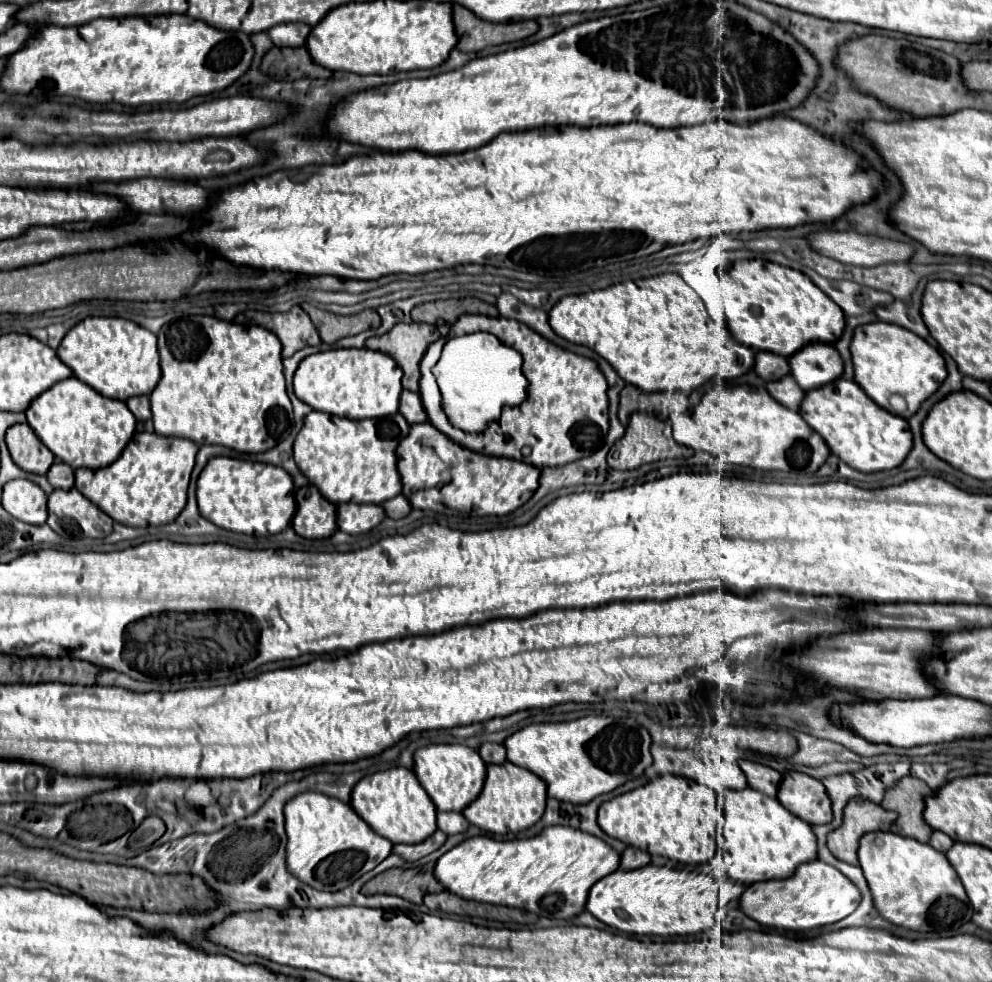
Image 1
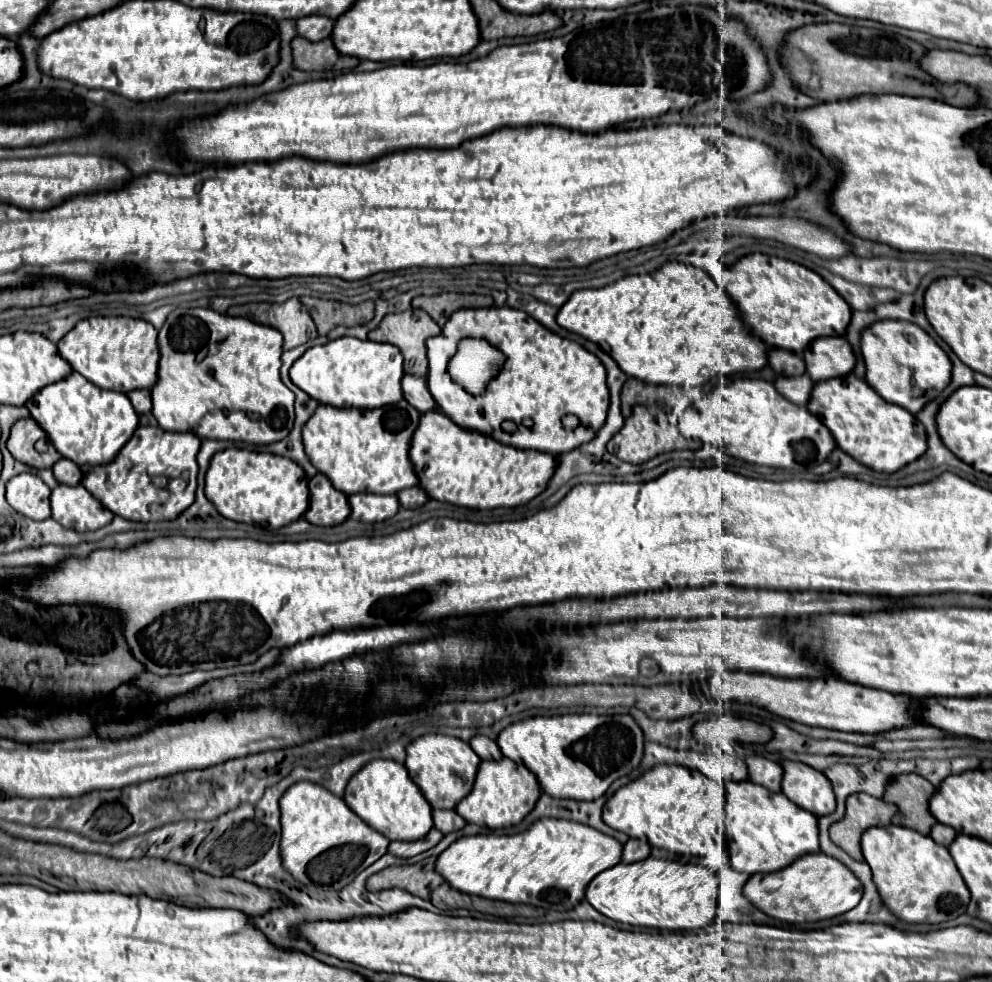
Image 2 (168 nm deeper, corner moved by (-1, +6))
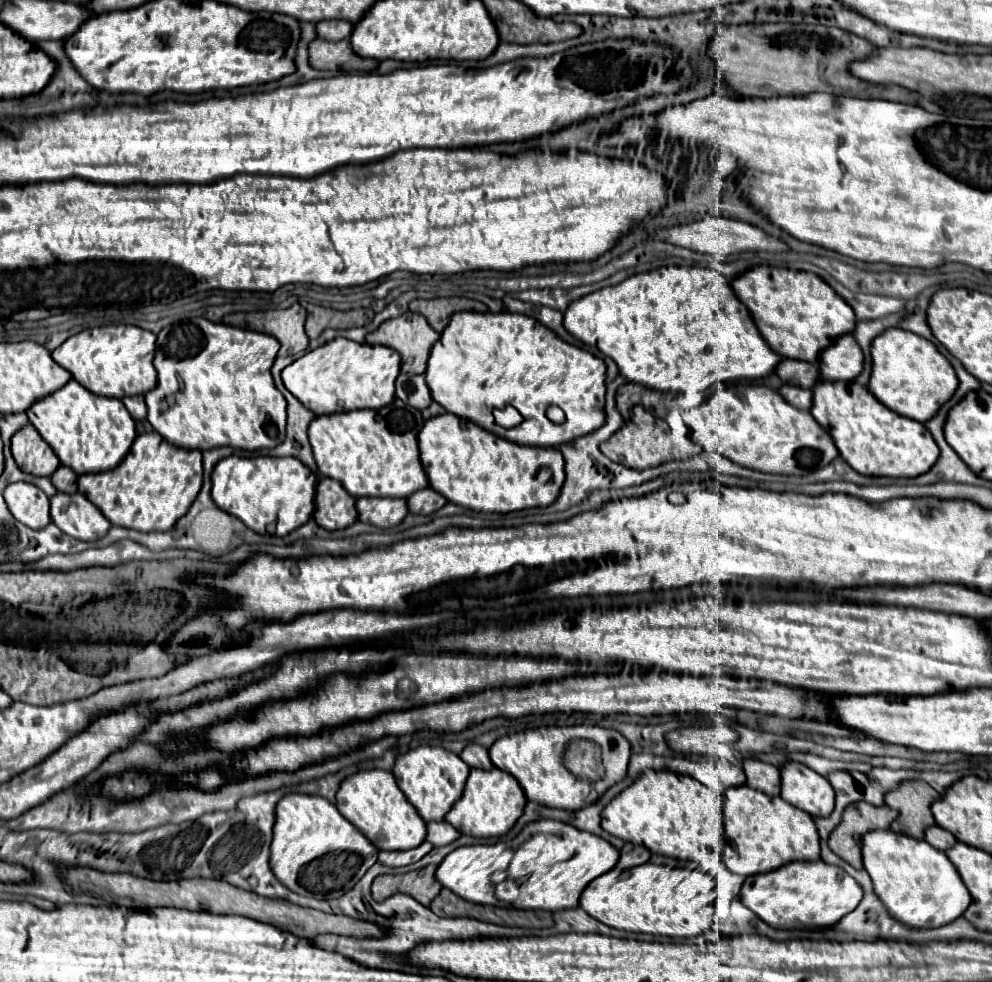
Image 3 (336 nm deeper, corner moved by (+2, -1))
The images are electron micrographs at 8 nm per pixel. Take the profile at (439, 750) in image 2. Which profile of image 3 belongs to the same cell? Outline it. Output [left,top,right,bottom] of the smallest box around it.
[393,746,469,822]

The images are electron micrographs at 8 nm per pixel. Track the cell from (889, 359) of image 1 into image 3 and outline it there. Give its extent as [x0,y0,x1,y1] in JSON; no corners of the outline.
[869,328,957,422]

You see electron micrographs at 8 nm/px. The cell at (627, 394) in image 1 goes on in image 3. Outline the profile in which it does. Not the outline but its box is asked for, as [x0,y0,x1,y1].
[617,382,644,420]

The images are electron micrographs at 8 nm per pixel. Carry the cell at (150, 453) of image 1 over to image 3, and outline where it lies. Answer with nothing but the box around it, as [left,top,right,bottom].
[79,434,201,532]

